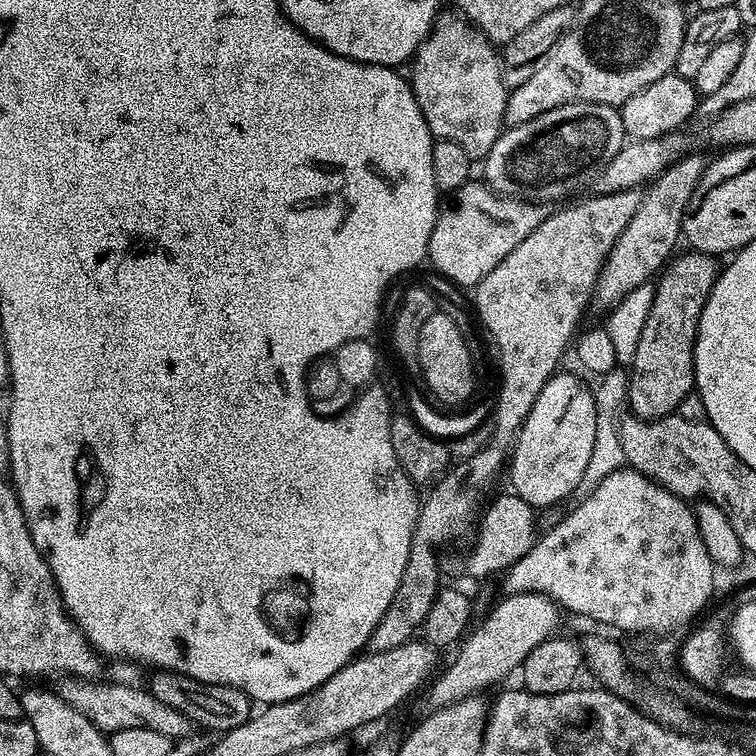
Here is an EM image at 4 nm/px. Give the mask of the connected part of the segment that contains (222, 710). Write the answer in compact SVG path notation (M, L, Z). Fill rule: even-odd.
M159 670L151 673L152 681L146 684L149 692L158 698L178 714L185 716L193 725L200 728L209 728L215 734L223 734L242 726L254 715L254 702L242 690L225 684L207 684L198 682L186 674L177 672L161 672Z

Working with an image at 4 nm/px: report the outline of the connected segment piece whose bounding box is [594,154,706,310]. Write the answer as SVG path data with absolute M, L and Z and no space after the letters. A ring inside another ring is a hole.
M689 154L661 172L643 189L638 210L634 210L634 218L630 218L626 230L622 230L618 242L614 242L610 254L604 259L604 265L596 279L596 304L600 303L604 310L611 309L630 290L649 283L673 259L677 251L676 243L681 243L682 240L684 211L705 167L705 157Z

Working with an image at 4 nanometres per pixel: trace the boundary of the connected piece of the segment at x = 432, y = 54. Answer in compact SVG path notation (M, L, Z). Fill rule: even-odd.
M437 15L431 34L421 42L410 61L412 93L433 137L458 142L473 162L480 162L506 128L504 111L509 94L506 76L491 40L459 15L444 15Z

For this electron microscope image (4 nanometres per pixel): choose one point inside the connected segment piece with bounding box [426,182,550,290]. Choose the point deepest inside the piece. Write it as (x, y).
(477, 229)

